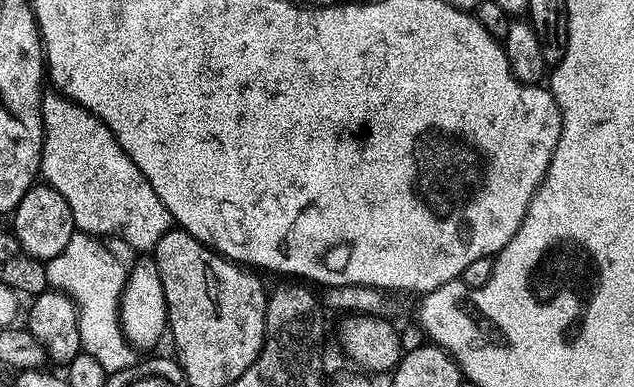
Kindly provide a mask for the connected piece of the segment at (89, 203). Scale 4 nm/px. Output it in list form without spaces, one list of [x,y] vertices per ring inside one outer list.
[[[59,92],[51,93],[45,93],[40,99],[40,111],[42,112],[42,120],[44,121],[44,143],[42,144],[42,152],[40,153],[40,174],[43,181],[47,185],[54,187],[58,192],[58,196],[62,196],[62,200],[66,200],[66,204],[70,204],[70,216],[74,220],[76,230],[79,233],[91,234],[93,236],[113,234],[114,237],[121,238],[132,250],[142,250],[138,252],[155,251],[158,240],[162,240],[162,236],[166,236],[166,232],[173,229],[174,226],[166,204],[162,204],[162,200],[158,200],[158,192],[154,188],[150,188],[150,180],[146,180],[146,176],[142,176],[138,164],[134,164],[134,160],[130,160],[130,156],[126,156],[126,152],[118,144],[114,132],[110,132],[108,125],[97,114],[92,114],[85,106],[79,106],[77,102],[70,101],[69,98],[64,97]]]

